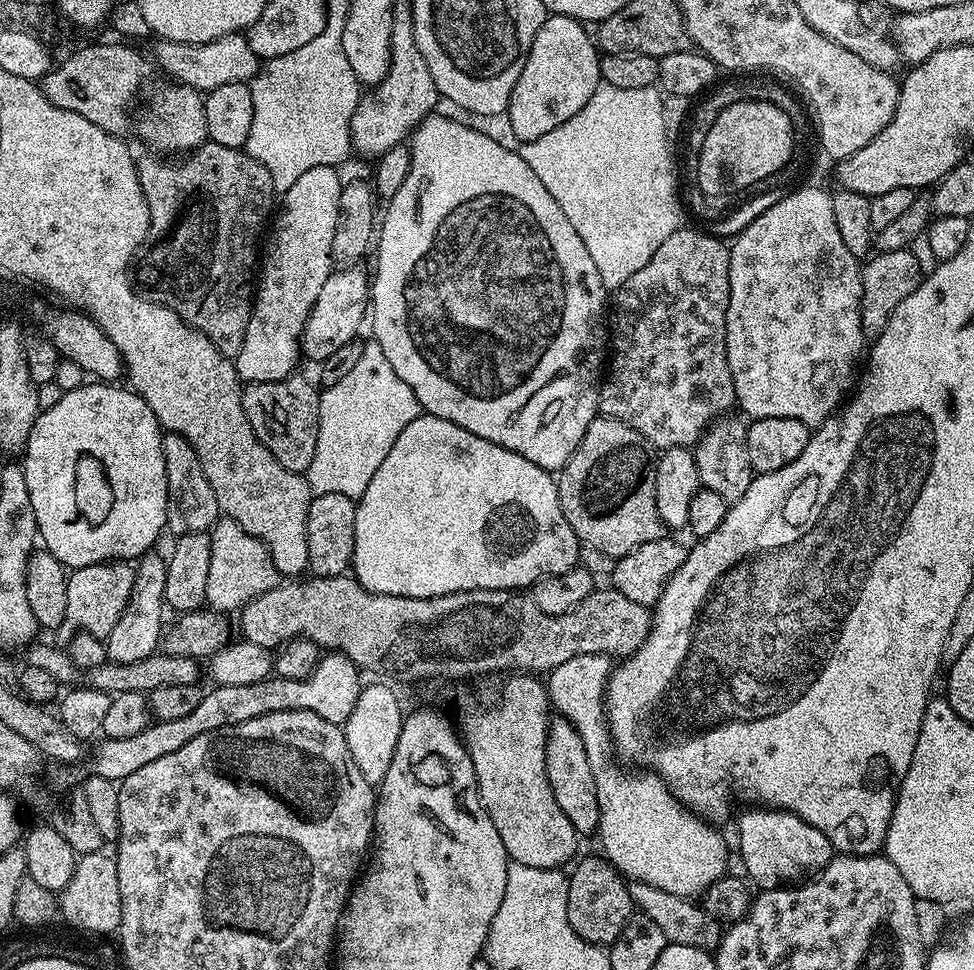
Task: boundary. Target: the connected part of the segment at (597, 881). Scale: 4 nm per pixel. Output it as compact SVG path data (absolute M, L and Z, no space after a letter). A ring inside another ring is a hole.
M603 855L588 856L585 860L575 861L576 869L568 876L568 917L570 926L586 942L610 946L622 934L622 926L634 914L634 905L628 889L629 881L604 859Z

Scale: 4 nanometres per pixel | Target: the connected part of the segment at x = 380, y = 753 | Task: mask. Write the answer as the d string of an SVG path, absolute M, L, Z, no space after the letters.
M365 683L358 694L358 702L354 702L354 710L350 713L350 718L342 725L346 746L350 746L350 758L354 758L354 763L358 770L366 778L366 782L373 786L378 786L386 778L386 770L390 770L390 758L394 758L394 746L398 746L398 734L404 725L405 713L400 712L400 700L384 684Z

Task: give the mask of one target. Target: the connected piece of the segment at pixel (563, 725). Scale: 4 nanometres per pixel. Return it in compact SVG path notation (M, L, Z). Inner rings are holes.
M552 718L548 722L548 741L546 742L546 774L550 778L550 790L554 790L554 798L566 818L570 818L570 826L581 837L597 831L600 826L600 807L598 806L598 790L596 779L590 770L590 758L586 758L586 746L582 746L582 738L578 730L563 718Z

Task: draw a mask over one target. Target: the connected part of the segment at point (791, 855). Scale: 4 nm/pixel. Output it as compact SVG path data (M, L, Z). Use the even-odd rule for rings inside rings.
M756 806L744 813L738 822L738 850L744 856L748 878L758 884L759 889L783 887L806 877L816 875L829 863L834 855L832 843L820 830L810 826L792 812Z

